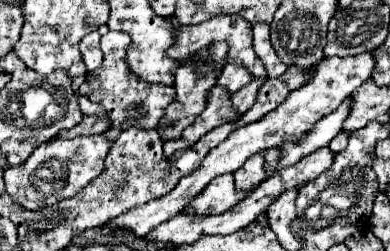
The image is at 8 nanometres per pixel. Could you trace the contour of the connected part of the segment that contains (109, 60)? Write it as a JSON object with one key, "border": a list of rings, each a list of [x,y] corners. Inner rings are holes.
{"border":[[[108,30],[108,34],[102,36],[102,52],[104,62],[94,72],[86,74],[84,84],[80,86],[80,94],[86,98],[102,104],[112,120],[114,128],[156,128],[160,118],[164,116],[164,110],[174,100],[174,88],[164,84],[148,84],[136,80],[136,74],[132,74],[126,66],[126,48],[130,44],[130,36],[124,36],[122,32]]]}

